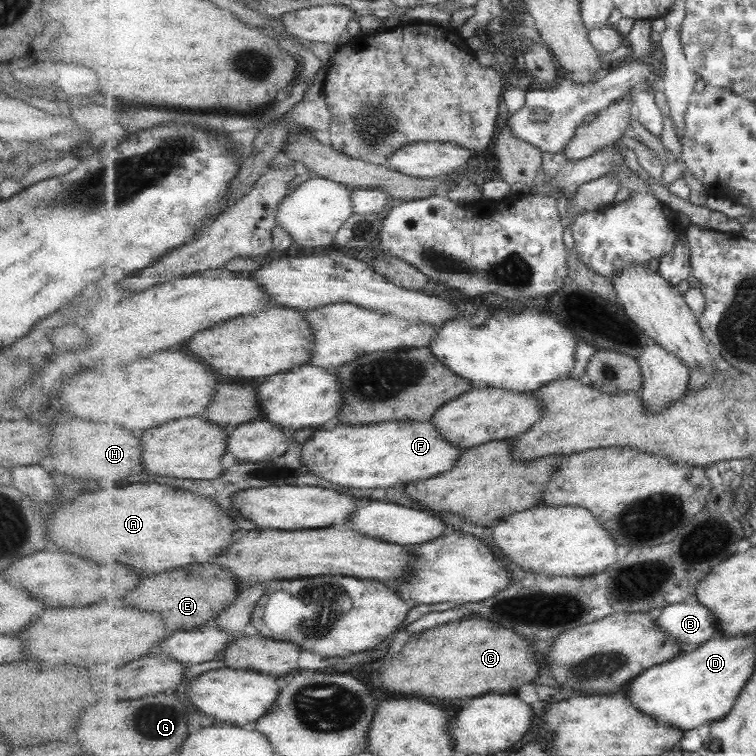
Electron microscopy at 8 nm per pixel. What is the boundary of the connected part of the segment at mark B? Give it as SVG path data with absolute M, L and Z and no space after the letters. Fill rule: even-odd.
M697 600L667 605L656 622L669 638L680 644L682 653L709 642L720 630L715 612Z

